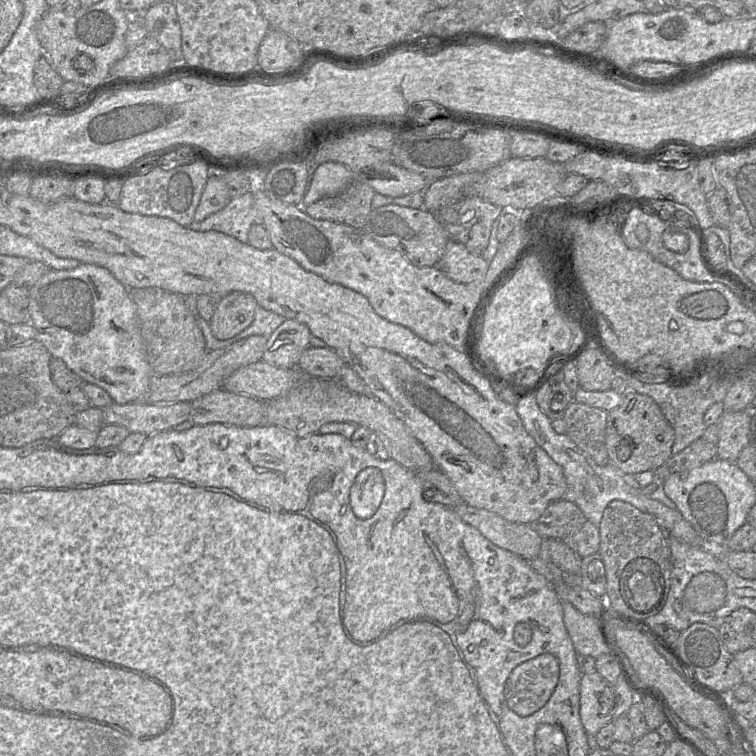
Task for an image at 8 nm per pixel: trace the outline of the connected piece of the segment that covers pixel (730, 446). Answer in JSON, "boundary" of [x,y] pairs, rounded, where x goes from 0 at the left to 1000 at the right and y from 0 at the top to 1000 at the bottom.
{"boundary":[[[958,544],[950,561],[948,606],[974,611],[980,597],[991,589],[992,550],[984,544]]]}

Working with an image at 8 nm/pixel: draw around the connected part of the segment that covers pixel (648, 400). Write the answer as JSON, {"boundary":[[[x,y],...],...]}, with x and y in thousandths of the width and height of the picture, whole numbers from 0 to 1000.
{"boundary":[[[839,517],[824,522],[823,533],[804,545],[800,589],[807,612],[824,627],[866,622],[889,601],[893,571],[870,534],[858,524]]]}

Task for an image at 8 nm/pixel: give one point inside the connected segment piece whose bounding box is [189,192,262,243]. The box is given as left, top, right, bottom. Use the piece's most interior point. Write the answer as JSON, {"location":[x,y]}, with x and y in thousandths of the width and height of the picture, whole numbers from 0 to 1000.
{"location":[311,290]}

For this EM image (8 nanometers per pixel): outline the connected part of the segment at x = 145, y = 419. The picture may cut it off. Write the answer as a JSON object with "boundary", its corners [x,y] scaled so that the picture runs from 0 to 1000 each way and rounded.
{"boundary":[[[238,530],[222,534],[201,534],[193,532],[176,532],[146,536],[132,540],[136,545],[138,561],[157,561],[167,565],[172,573],[184,571],[198,577],[206,571],[229,567],[233,562],[246,557],[253,548],[253,532]]]}

